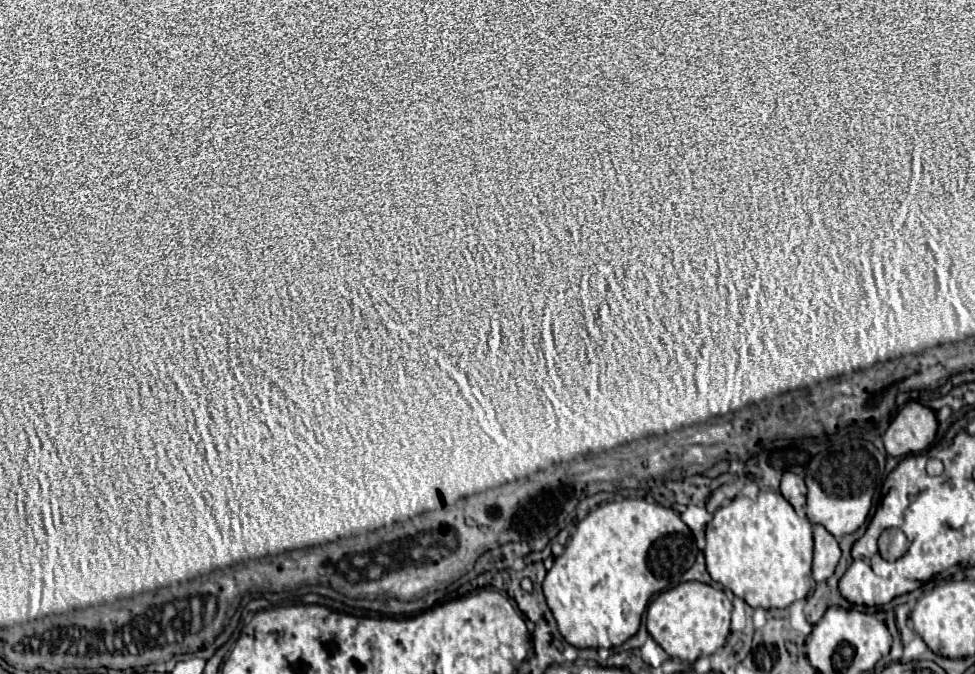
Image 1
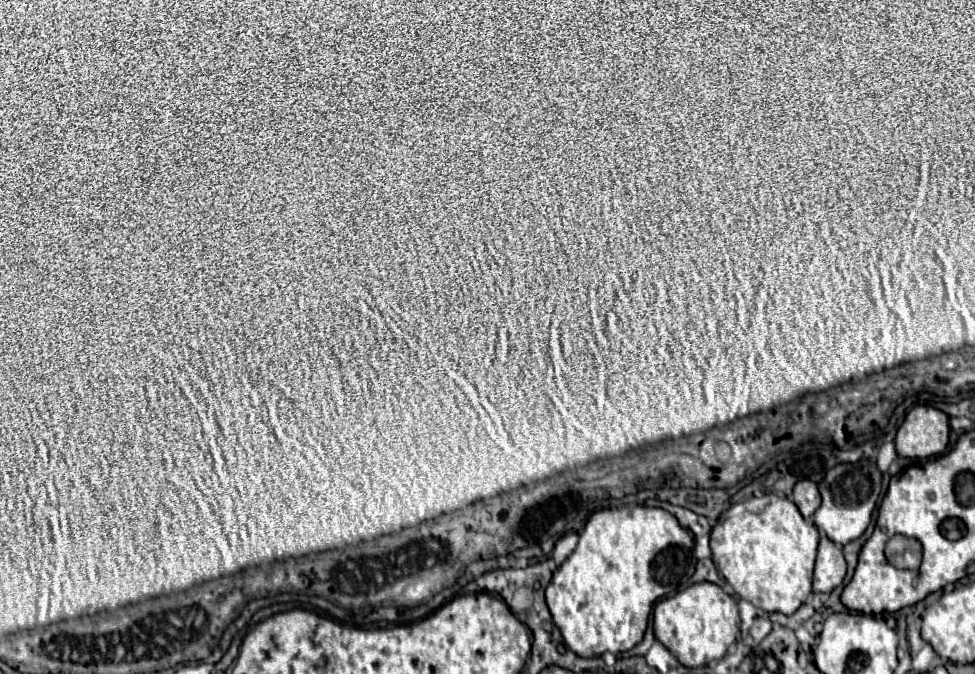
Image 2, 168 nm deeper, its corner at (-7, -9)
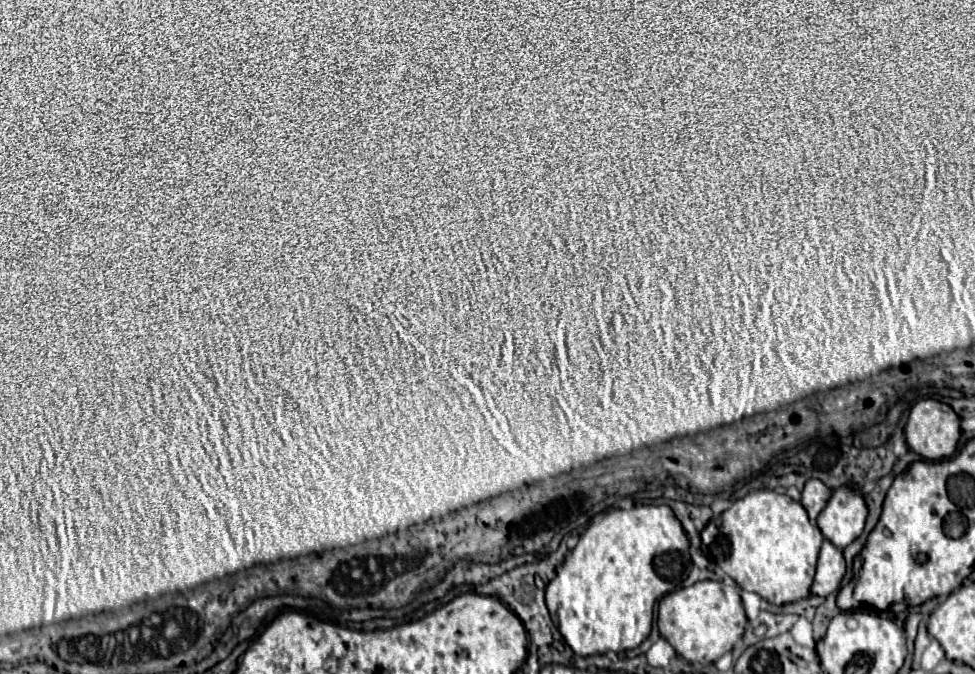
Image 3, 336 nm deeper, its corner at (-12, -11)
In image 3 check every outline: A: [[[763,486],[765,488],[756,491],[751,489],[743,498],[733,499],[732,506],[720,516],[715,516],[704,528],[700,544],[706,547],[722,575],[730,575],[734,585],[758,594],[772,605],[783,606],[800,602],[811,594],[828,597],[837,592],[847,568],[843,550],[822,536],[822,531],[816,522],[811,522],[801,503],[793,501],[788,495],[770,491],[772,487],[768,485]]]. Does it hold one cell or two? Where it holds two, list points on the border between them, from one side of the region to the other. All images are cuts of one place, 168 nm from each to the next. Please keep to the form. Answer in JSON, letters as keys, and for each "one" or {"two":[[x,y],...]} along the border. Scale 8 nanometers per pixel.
{"A":{"two":[[825,539],[821,543],[818,552],[815,572],[810,587],[811,593]]}}

